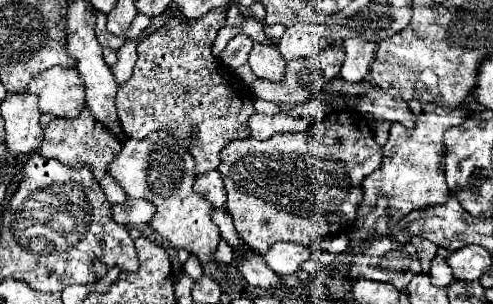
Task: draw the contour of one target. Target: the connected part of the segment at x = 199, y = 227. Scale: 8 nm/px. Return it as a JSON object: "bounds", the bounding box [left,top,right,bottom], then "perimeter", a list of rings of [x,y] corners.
{"bounds":[109,131,225,283],"perimeter":[[[155,131],[143,141],[125,141],[121,153],[111,163],[109,173],[119,181],[129,197],[147,199],[157,207],[149,225],[167,239],[175,251],[187,249],[199,259],[203,273],[213,281],[219,283],[225,277],[225,271],[219,269],[219,263],[213,259],[221,239],[217,225],[211,221],[213,205],[193,191],[195,161],[167,131]]]}

